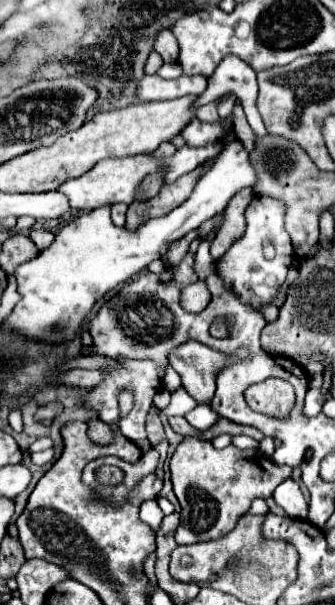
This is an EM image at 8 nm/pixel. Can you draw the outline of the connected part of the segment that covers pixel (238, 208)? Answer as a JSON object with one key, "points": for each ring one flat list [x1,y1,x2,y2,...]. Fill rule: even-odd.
{"points":[[243,188,239,190,231,202,227,204,227,218,223,222,223,226,219,228,215,240,213,240,213,246,211,246,211,256,213,260,217,260,225,250,227,246,245,232,245,206,251,202,253,198,253,190,251,188]]}

